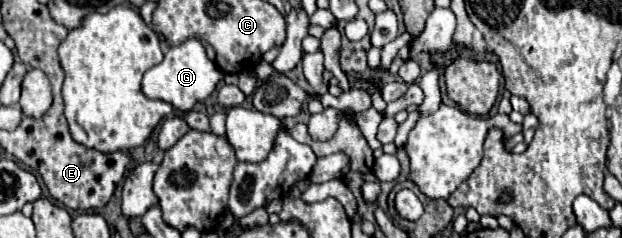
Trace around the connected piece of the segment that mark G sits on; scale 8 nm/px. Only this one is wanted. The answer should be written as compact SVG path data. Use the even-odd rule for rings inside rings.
M190 38L178 46L172 46L164 54L164 60L160 64L146 70L142 78L142 92L152 100L164 100L172 104L178 112L190 112L194 104L202 102L214 92L216 84L222 78L224 78L224 72L220 72L220 68L206 56L202 42L196 38Z

